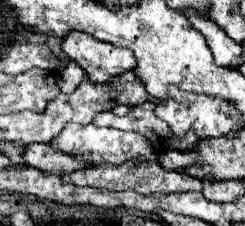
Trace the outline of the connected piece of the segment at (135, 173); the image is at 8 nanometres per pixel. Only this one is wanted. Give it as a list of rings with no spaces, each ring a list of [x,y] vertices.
[[[137,162],[133,164],[123,164],[119,168],[85,168],[85,170],[77,170],[71,174],[65,174],[61,178],[61,182],[71,182],[75,186],[93,186],[93,188],[101,188],[101,190],[135,190],[139,194],[171,194],[171,192],[189,192],[189,190],[201,190],[203,184],[201,180],[187,176],[187,174],[179,174],[179,172],[167,172],[161,170],[159,164],[141,164],[137,168]]]

